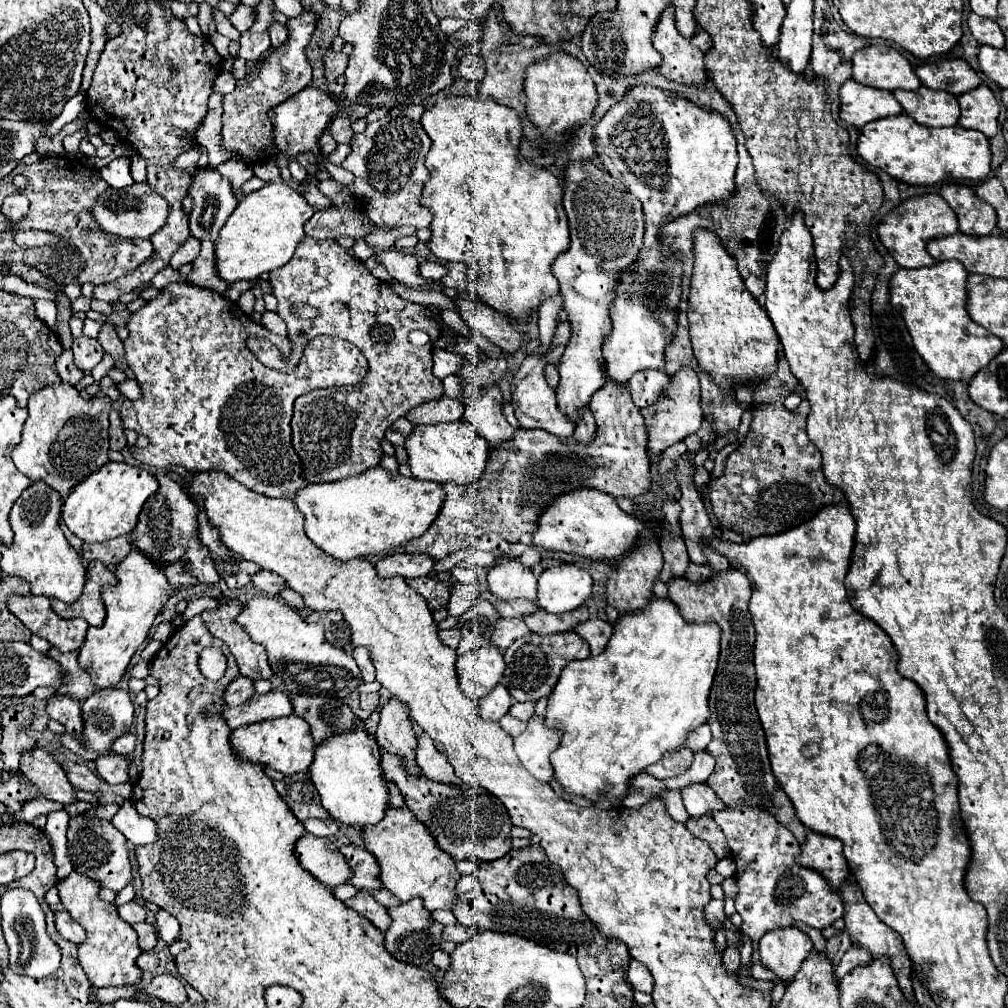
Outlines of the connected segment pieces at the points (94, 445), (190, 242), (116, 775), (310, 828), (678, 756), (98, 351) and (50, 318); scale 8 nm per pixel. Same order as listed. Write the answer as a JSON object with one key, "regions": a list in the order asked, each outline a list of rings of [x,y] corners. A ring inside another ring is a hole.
{"regions":[[[[57,383],[29,397],[29,417],[23,427],[23,439],[13,449],[13,463],[33,483],[47,483],[65,499],[77,483],[99,471],[107,461],[109,451],[109,411],[111,399],[83,399],[73,385]]],[[[191,235],[175,253],[173,253],[173,257],[171,257],[171,267],[173,269],[179,269],[181,265],[185,265],[185,263],[191,263],[197,255],[199,255],[199,251],[201,251],[201,243]]],[[[105,755],[105,757],[95,759],[95,767],[103,781],[117,785],[117,783],[129,781],[129,775],[127,775],[129,763],[127,761],[129,759],[125,755]]],[[[307,819],[303,823],[303,827],[307,833],[317,835],[317,837],[329,837],[329,835],[335,835],[339,831],[339,827],[333,819]]],[[[683,747],[677,753],[667,753],[657,765],[647,767],[645,771],[657,779],[669,779],[685,773],[691,767],[691,763],[693,763],[693,751]]],[[[85,335],[73,339],[71,351],[75,355],[75,365],[83,371],[91,371],[103,357],[103,347],[99,345],[99,341],[85,337]]],[[[35,299],[33,305],[35,305],[35,315],[43,323],[47,323],[51,329],[55,329],[55,325],[57,325],[57,319],[55,319],[57,307],[55,307],[55,303],[53,301],[47,301],[47,299]]]]}

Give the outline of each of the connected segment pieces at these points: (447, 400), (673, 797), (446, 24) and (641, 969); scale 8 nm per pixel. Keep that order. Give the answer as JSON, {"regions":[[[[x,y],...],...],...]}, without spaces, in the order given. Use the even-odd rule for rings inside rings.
{"regions":[[[[439,397],[437,401],[429,401],[425,405],[417,405],[407,413],[407,419],[413,425],[429,425],[429,423],[451,423],[463,417],[463,403],[451,397]]],[[[665,791],[665,793],[661,793],[661,797],[665,799],[665,805],[667,805],[669,815],[671,815],[675,821],[679,821],[679,823],[687,823],[689,815],[687,815],[685,805],[683,805],[683,801],[681,801],[681,793],[679,793],[679,791]]],[[[445,18],[440,21],[440,27],[445,34],[450,35],[462,27],[467,27],[468,23],[461,18]]],[[[631,959],[631,963],[629,963],[627,979],[633,985],[633,989],[637,989],[637,991],[651,993],[651,989],[653,989],[653,977],[649,975],[649,969],[635,959]]]]}

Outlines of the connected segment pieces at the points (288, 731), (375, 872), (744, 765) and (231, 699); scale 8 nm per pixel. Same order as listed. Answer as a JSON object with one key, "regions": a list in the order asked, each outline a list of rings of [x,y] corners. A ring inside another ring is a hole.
{"regions":[[[[295,715],[233,729],[229,735],[229,743],[233,751],[237,753],[237,757],[241,757],[243,761],[271,767],[275,771],[281,771],[283,775],[307,773],[315,755],[315,741],[309,735],[309,725],[301,717],[295,717]]],[[[345,845],[339,849],[349,867],[353,869],[353,879],[349,881],[357,889],[367,889],[367,891],[377,891],[381,889],[381,879],[379,879],[379,865],[373,855],[369,855],[365,849],[359,845]]],[[[727,569],[705,583],[691,583],[687,579],[669,581],[669,599],[677,605],[687,623],[717,623],[721,629],[721,655],[715,681],[709,695],[709,727],[713,733],[707,753],[715,757],[715,771],[709,775],[707,785],[727,805],[735,807],[747,803],[751,807],[773,813],[773,793],[777,781],[771,773],[763,727],[755,709],[755,667],[753,643],[755,629],[749,613],[751,583],[739,569]]],[[[239,675],[237,679],[233,679],[225,691],[223,691],[223,701],[225,705],[233,707],[233,705],[243,705],[249,697],[253,697],[255,689],[253,689],[253,681],[249,681],[247,677]]]]}

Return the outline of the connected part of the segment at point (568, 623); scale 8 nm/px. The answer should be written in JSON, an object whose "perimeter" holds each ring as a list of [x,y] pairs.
{"perimeter":[[[581,605],[581,607],[567,611],[567,613],[561,613],[561,615],[551,615],[551,613],[539,609],[533,615],[525,615],[523,619],[525,619],[531,633],[551,635],[551,633],[573,631],[581,621],[589,619],[589,613],[587,613],[587,607]]]}

